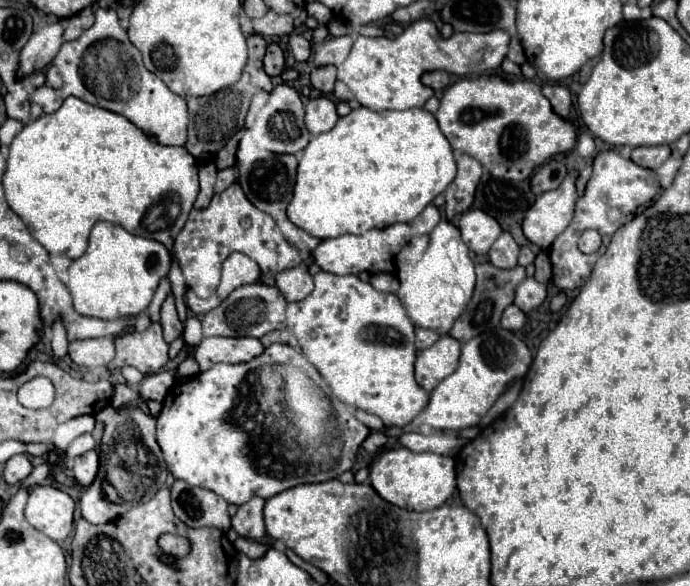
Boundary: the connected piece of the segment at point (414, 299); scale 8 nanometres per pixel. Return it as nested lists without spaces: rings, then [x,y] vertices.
[[[447,221],[437,223],[437,227],[431,231],[429,249],[419,259],[419,263],[405,277],[401,277],[401,285],[397,291],[399,301],[403,303],[409,319],[417,327],[447,335],[455,319],[463,313],[475,289],[475,265],[467,253],[469,249],[461,241],[459,229]]]

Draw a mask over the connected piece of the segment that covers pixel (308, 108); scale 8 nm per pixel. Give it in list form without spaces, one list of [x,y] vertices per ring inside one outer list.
[[[317,97],[309,99],[305,105],[305,125],[311,135],[319,135],[325,131],[331,131],[337,123],[337,111],[335,103],[329,97]]]

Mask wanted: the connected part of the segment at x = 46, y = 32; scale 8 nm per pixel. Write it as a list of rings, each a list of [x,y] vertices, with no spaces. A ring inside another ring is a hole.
[[[59,23],[37,29],[27,41],[27,45],[21,49],[17,79],[25,79],[35,71],[43,71],[45,65],[49,65],[55,59],[55,53],[63,43],[61,35],[63,35],[63,27]]]

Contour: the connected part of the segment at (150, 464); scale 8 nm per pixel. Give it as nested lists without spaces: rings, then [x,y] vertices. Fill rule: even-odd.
[[[107,405],[97,413],[97,419],[105,423],[101,439],[101,467],[95,481],[81,495],[81,515],[93,525],[109,523],[121,517],[131,507],[149,501],[167,479],[167,467],[161,449],[155,441],[155,417],[145,415],[141,409],[113,409]],[[115,471],[115,483],[109,473]]]

